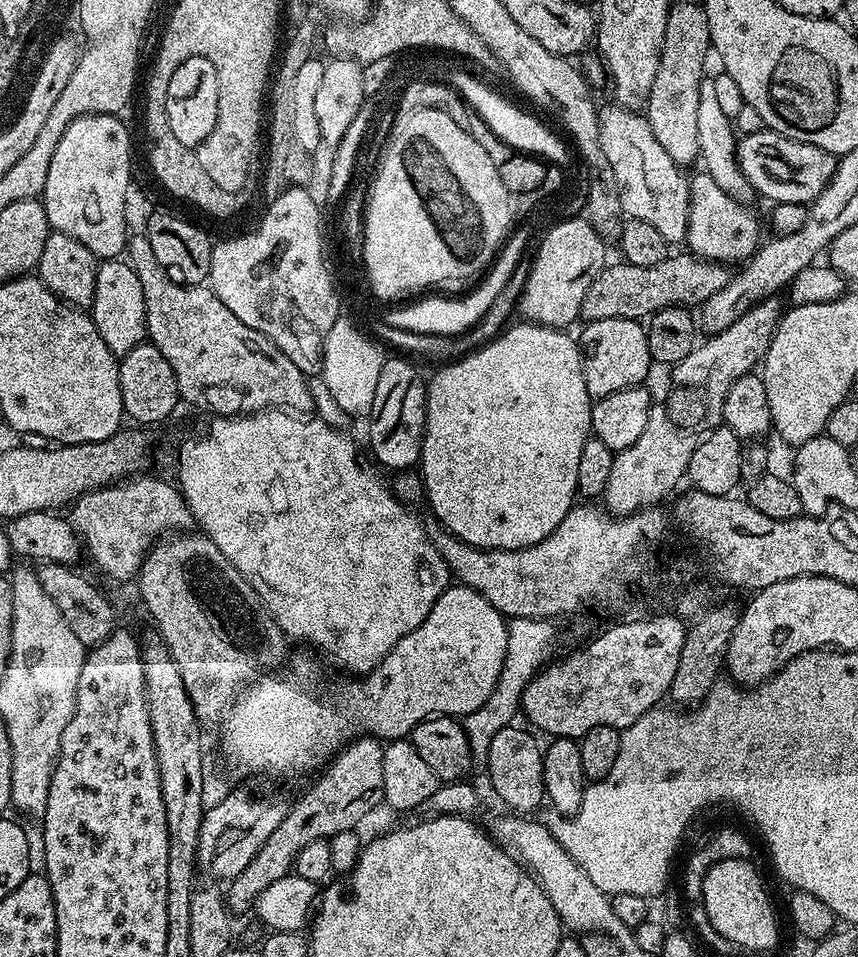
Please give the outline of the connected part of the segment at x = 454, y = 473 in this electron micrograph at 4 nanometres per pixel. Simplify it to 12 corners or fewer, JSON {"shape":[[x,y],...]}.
{"shape":[[505,327],[426,384],[426,504],[475,548],[574,507],[579,343]]}

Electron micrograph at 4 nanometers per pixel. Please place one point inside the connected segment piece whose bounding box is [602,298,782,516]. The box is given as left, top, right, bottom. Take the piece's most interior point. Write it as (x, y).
(643, 474)

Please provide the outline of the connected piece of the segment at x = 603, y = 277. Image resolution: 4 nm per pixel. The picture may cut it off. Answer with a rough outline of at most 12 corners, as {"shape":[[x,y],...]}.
{"shape":[[670,254],[658,266],[609,263],[582,298],[585,321],[643,321],[701,306],[729,265]]}

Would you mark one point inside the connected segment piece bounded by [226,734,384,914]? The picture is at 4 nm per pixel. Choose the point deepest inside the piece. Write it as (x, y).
(344, 795)

